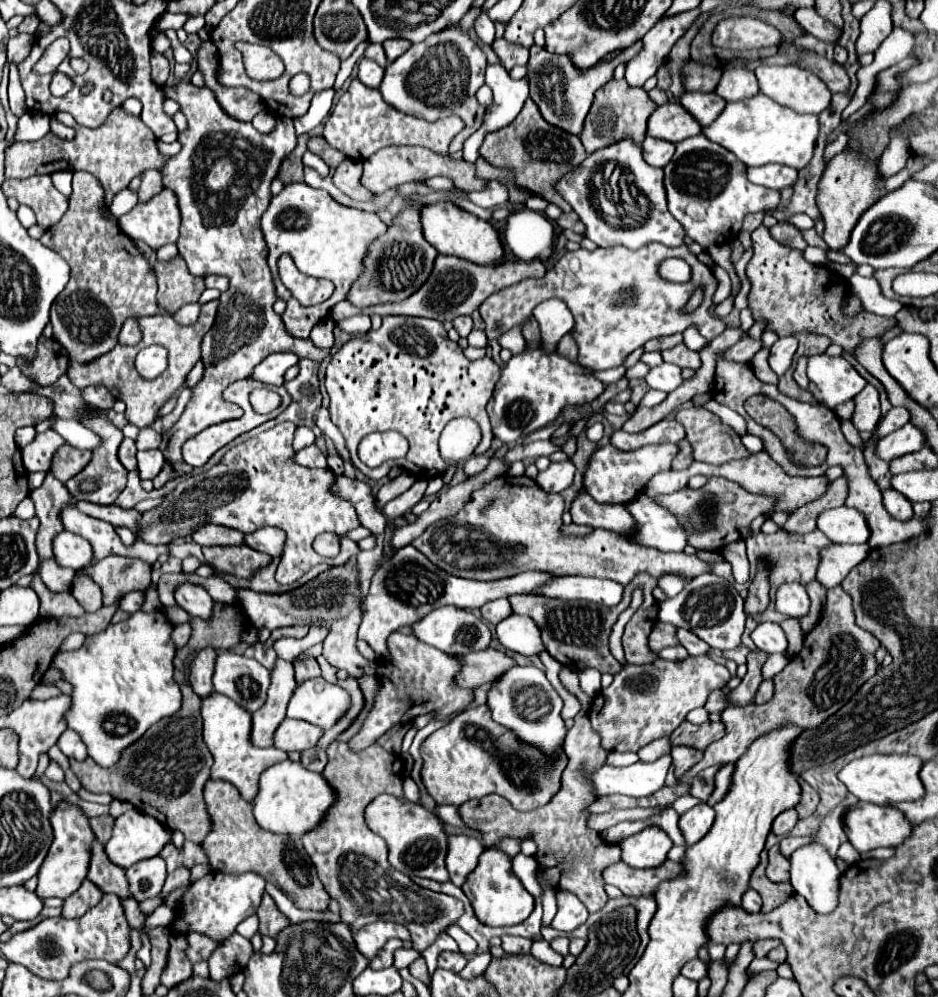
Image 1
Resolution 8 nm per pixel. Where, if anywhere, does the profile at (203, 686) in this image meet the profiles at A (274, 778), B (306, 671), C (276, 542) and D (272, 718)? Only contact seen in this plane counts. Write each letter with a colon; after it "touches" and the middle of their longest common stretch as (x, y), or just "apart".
A: apart
B: apart
C: apart
D: apart

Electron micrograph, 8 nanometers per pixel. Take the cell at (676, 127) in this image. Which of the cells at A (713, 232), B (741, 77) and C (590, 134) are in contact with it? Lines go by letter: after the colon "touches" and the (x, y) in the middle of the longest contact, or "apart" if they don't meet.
A: touches (687, 137)
B: apart
C: touches (647, 120)

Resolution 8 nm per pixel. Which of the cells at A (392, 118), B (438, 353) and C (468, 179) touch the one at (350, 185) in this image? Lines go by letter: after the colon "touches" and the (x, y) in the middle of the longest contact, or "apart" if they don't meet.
A: touches (354, 159)
B: apart
C: touches (361, 182)

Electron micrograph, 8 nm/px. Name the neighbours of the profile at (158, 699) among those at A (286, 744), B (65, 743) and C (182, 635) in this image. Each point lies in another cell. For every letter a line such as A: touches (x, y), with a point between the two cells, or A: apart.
A: apart
B: touches (80, 738)
C: touches (171, 638)

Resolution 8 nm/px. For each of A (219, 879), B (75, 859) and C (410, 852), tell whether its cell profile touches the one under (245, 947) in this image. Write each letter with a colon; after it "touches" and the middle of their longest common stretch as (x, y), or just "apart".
A: touches (228, 937)
B: apart
C: apart

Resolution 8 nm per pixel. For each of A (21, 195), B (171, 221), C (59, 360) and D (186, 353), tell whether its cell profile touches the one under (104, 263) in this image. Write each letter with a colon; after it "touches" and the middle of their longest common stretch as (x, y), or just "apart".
A: touches (61, 216)
B: touches (124, 231)
C: touches (63, 347)
D: touches (96, 357)

